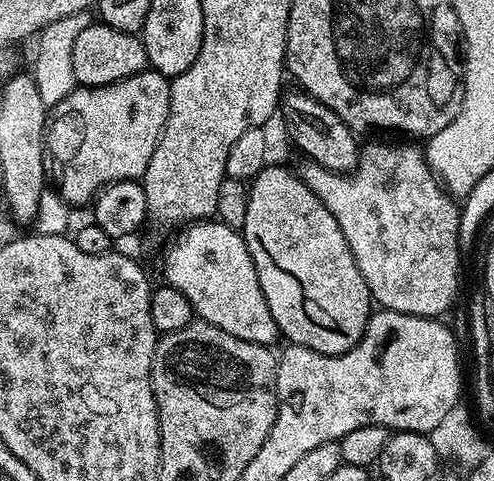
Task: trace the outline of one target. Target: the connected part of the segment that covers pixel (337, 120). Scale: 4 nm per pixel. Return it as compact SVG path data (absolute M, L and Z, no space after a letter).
M303 91L285 92L282 97L282 117L284 125L292 136L292 141L305 153L307 160L330 171L347 175L355 169L360 158L361 146L356 145L357 134L330 107Z

